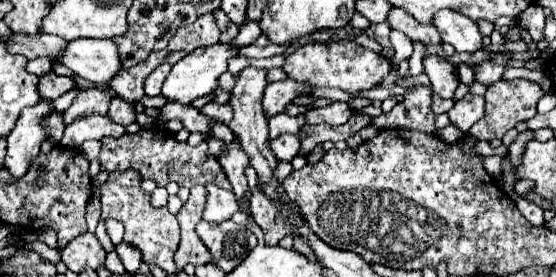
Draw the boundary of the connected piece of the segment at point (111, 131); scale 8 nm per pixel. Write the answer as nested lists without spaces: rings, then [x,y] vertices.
[[[88,115],[84,119],[76,119],[66,127],[66,133],[62,137],[64,147],[78,149],[88,139],[104,139],[104,137],[122,137],[126,133],[126,127],[112,121],[106,115]]]

